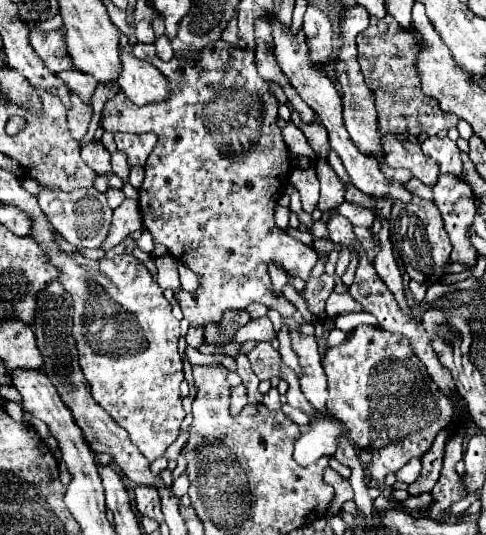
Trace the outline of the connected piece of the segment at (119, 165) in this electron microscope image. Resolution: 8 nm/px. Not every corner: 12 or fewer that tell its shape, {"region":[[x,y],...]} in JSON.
{"region":[[112,153],[112,171],[128,181],[130,169],[126,153]]}

